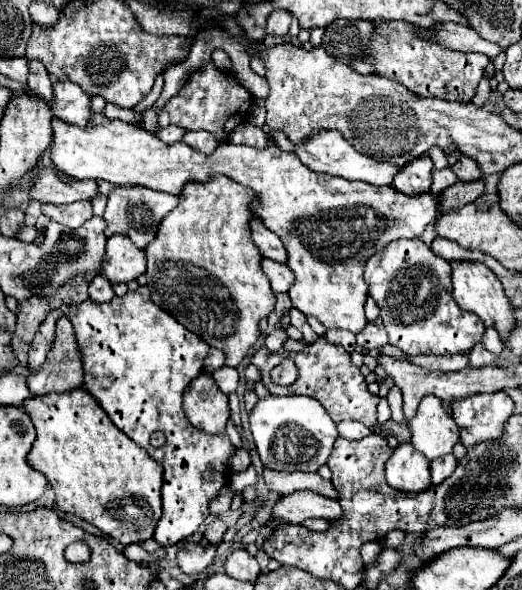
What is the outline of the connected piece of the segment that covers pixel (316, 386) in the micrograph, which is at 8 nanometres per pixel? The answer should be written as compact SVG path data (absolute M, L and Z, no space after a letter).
M320 337L318 341L314 341L312 345L308 345L304 351L300 353L292 353L288 355L298 369L298 379L296 383L282 387L272 383L270 379L270 371L274 367L274 363L278 363L282 357L278 353L268 351L266 347L258 349L252 357L252 363L262 371L262 381L266 385L266 389L272 395L310 395L314 399L318 399L324 409L330 413L334 423L340 423L344 419L352 419L352 421L360 421L366 427L374 427L378 423L376 419L376 405L378 405L378 395L372 395L368 391L368 385L364 381L364 375L360 373L360 369L350 361L350 353L344 351L342 347L336 347L332 343L328 343L324 337Z

